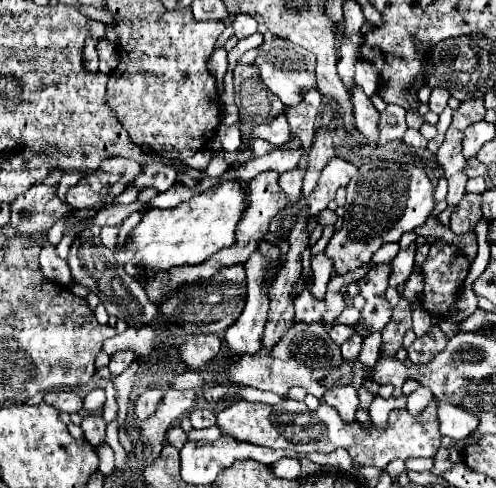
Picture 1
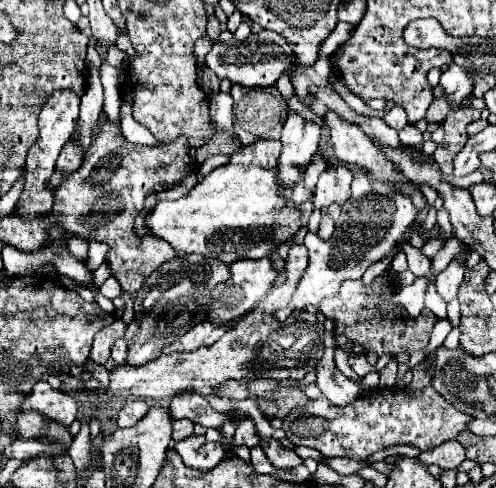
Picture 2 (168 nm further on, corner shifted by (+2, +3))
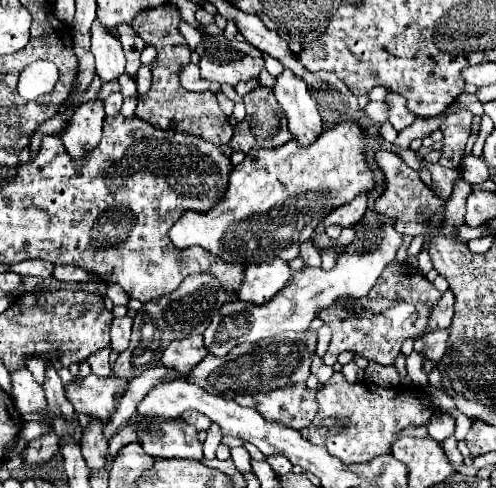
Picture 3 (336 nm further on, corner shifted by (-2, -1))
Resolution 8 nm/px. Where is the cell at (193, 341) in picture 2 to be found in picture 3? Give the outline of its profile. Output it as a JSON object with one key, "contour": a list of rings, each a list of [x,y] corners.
{"contour":[[[192,334],[188,338],[184,338],[184,340],[170,342],[166,346],[160,362],[168,370],[188,372],[204,358],[206,358],[206,352],[204,352],[204,344],[202,344],[202,336],[200,334]]]}

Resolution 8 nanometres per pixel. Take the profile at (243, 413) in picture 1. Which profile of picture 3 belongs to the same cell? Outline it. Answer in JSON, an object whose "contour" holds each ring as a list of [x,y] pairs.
{"contour":[[[334,374],[328,384],[318,390],[316,398],[320,412],[308,426],[308,440],[324,446],[344,464],[360,464],[372,460],[372,456],[390,452],[390,444],[400,430],[426,424],[434,414],[430,400],[414,388],[382,388],[364,382],[350,384],[344,374]]]}

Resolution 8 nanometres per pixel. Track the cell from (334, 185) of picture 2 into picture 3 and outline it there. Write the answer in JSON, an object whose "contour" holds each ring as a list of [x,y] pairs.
{"contour":[[[356,196],[356,200],[352,200],[350,204],[344,204],[340,208],[336,208],[334,212],[330,212],[326,218],[324,218],[324,226],[330,226],[330,224],[338,224],[342,228],[350,228],[354,224],[358,224],[364,214],[368,210],[368,198],[366,196]]]}

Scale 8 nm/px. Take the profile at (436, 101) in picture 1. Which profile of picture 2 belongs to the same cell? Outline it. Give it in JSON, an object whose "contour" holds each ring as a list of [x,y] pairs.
{"contour":[[[450,64],[440,78],[440,86],[444,90],[444,98],[448,100],[450,108],[460,106],[460,102],[464,100],[464,96],[472,94],[472,80],[468,76],[468,72],[464,72],[464,68]]]}

